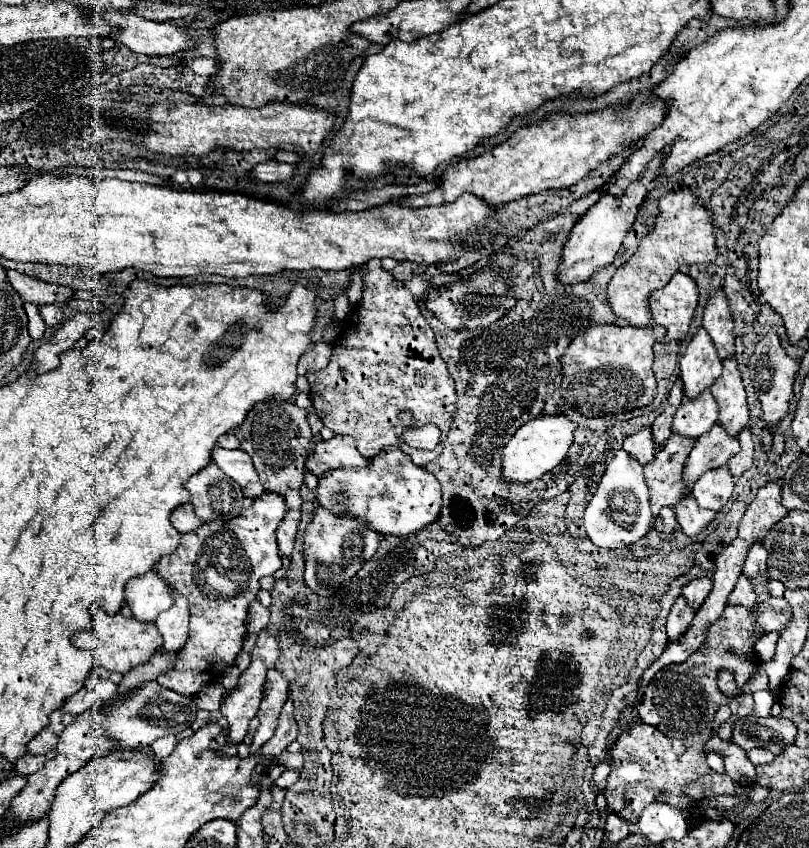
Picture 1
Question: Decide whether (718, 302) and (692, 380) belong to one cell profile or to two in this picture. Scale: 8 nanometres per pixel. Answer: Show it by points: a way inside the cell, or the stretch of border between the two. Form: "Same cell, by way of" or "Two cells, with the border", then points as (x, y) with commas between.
Two cells, with the border (702, 327), (705, 328), (707, 334), (711, 337), (711, 342), (715, 345), (717, 354), (722, 361)

